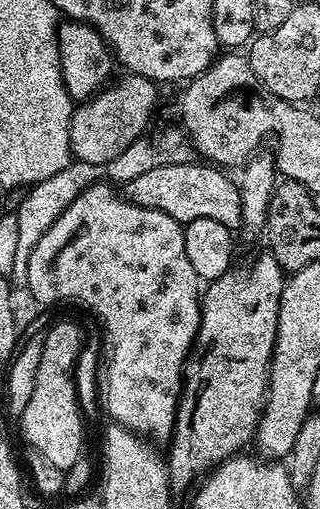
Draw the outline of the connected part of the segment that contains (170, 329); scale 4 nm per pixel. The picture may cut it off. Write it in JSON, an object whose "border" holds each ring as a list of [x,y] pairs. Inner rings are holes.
{"border":[[[100,180],[88,186],[81,194],[69,204],[58,220],[44,236],[38,241],[29,260],[29,295],[36,302],[56,302],[59,298],[73,298],[76,302],[85,302],[98,317],[104,321],[103,333],[106,335],[106,374],[108,370],[108,387],[102,390],[102,406],[108,409],[111,421],[118,426],[125,426],[133,434],[139,434],[145,440],[156,444],[164,444],[172,437],[172,429],[176,423],[176,404],[180,401],[180,387],[184,385],[184,364],[188,355],[196,345],[196,333],[200,327],[200,304],[202,301],[202,282],[197,278],[190,260],[186,257],[186,244],[184,243],[184,226],[176,222],[166,212],[158,212],[154,208],[142,208],[125,200],[118,193],[115,185]]]}

